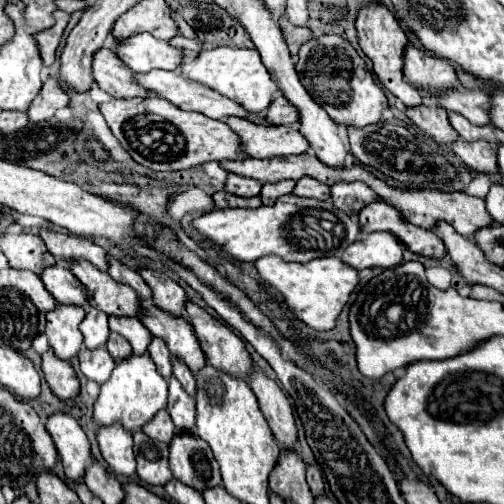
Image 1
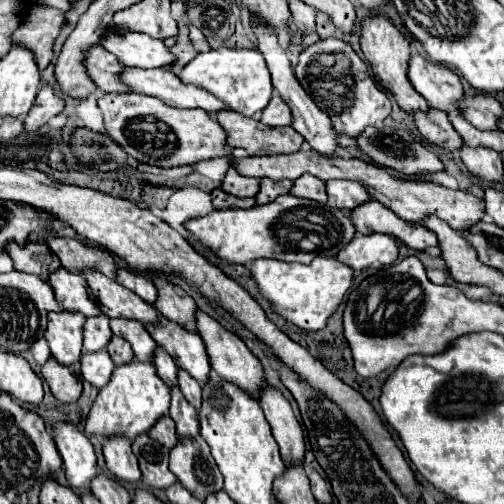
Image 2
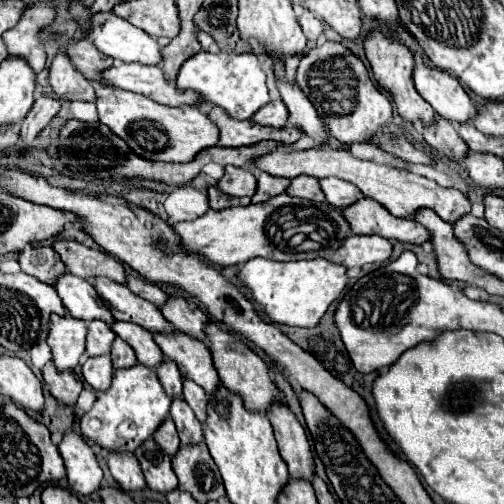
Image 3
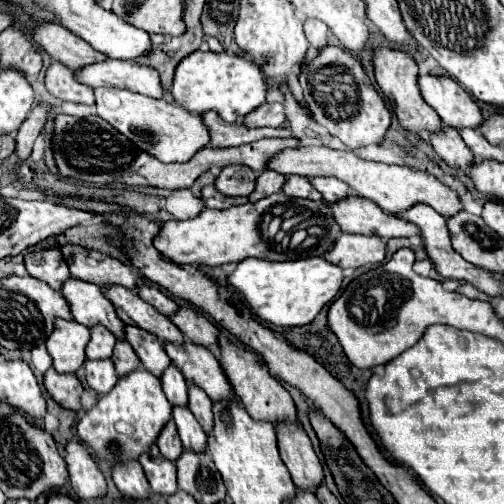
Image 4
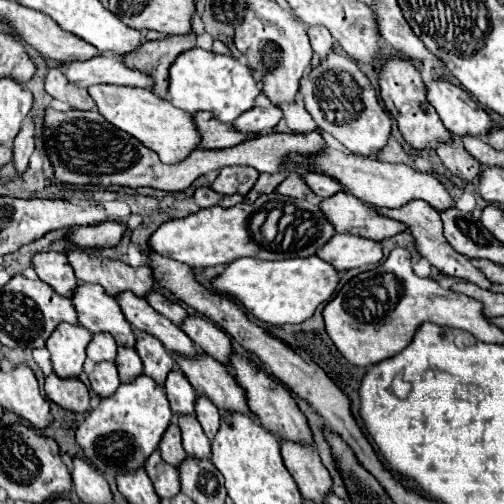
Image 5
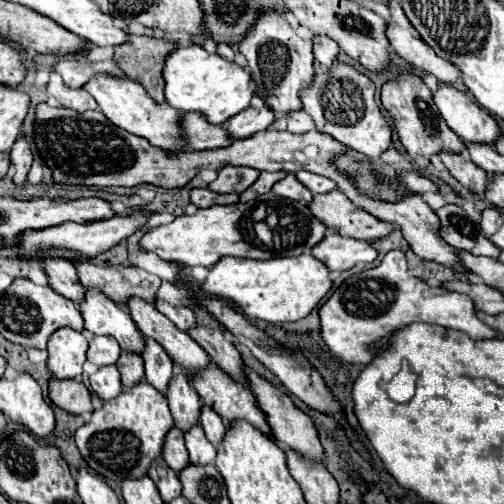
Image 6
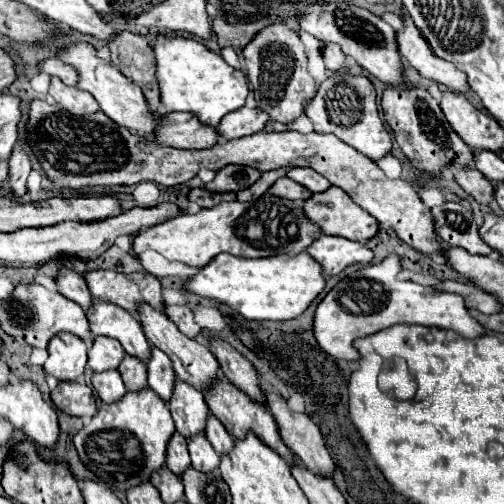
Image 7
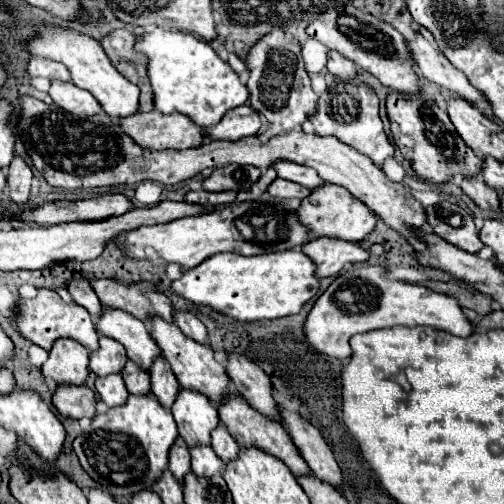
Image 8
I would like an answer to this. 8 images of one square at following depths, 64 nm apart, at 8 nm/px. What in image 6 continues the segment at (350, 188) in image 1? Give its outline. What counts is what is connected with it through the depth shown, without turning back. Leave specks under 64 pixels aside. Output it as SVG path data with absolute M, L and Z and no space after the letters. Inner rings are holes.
M300 170L296 172L296 178L314 194L324 194L324 192L330 192L336 188L336 184L324 176L316 176L314 172L308 172L308 170Z

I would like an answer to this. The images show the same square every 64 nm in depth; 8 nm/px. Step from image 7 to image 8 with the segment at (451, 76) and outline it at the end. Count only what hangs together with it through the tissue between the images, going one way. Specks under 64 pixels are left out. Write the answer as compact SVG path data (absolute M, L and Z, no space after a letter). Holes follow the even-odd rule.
M418 32L416 40L412 40L408 46L412 48L416 66L426 80L430 80L446 90L456 92L460 98L464 98L472 106L476 106L480 100L486 100L484 94L480 94L478 88L474 88L468 82L464 72L454 68L452 62L448 62L446 56L442 52L438 52L438 48L430 40L426 40L422 36L422 32Z

